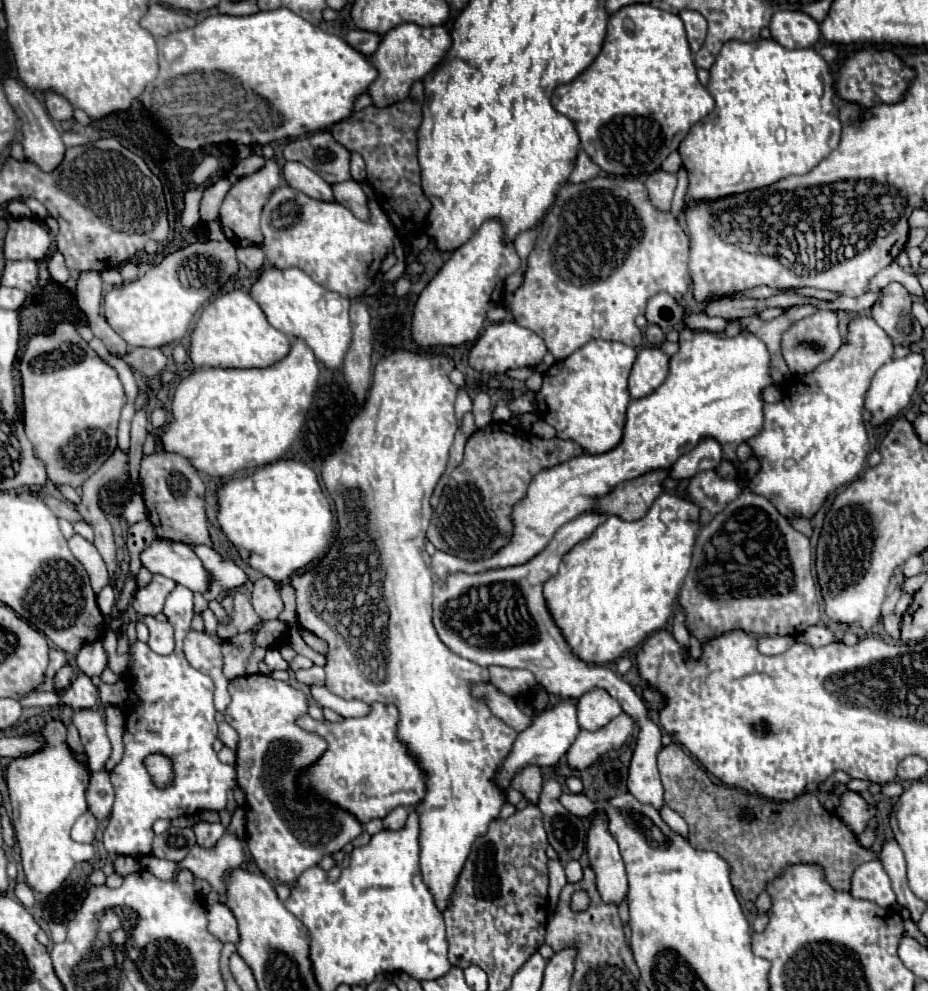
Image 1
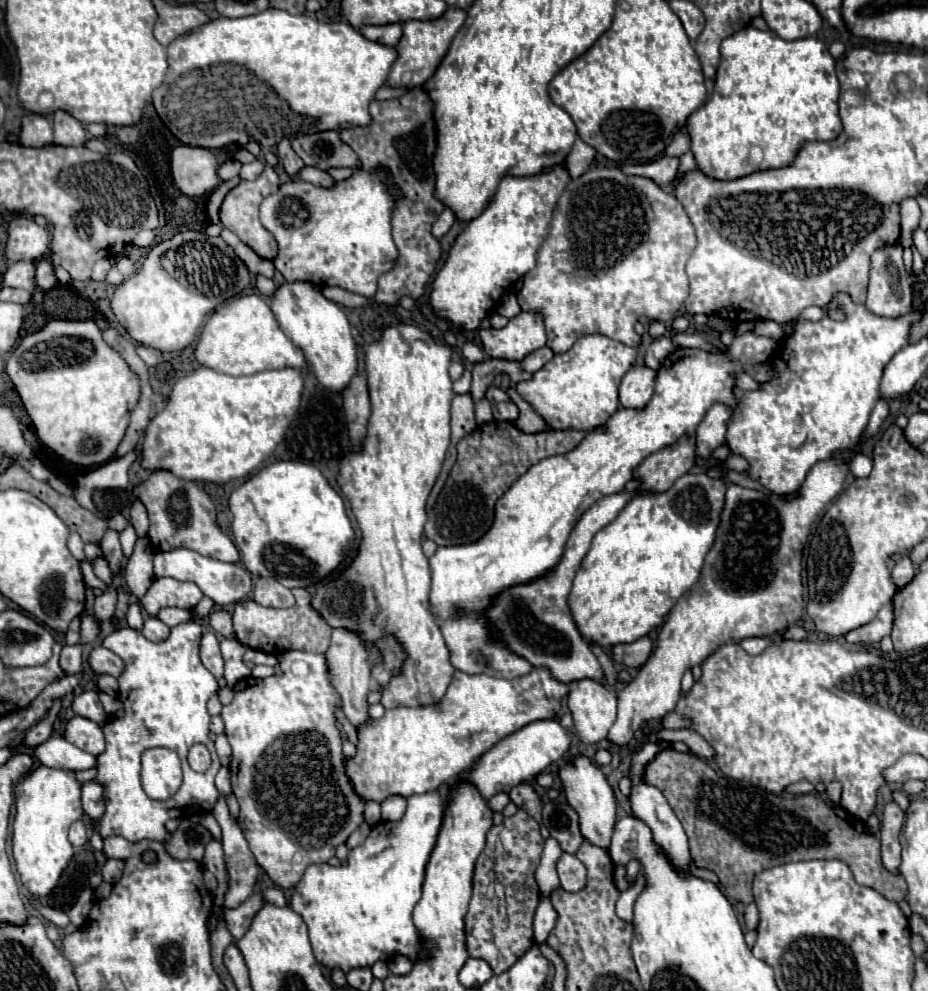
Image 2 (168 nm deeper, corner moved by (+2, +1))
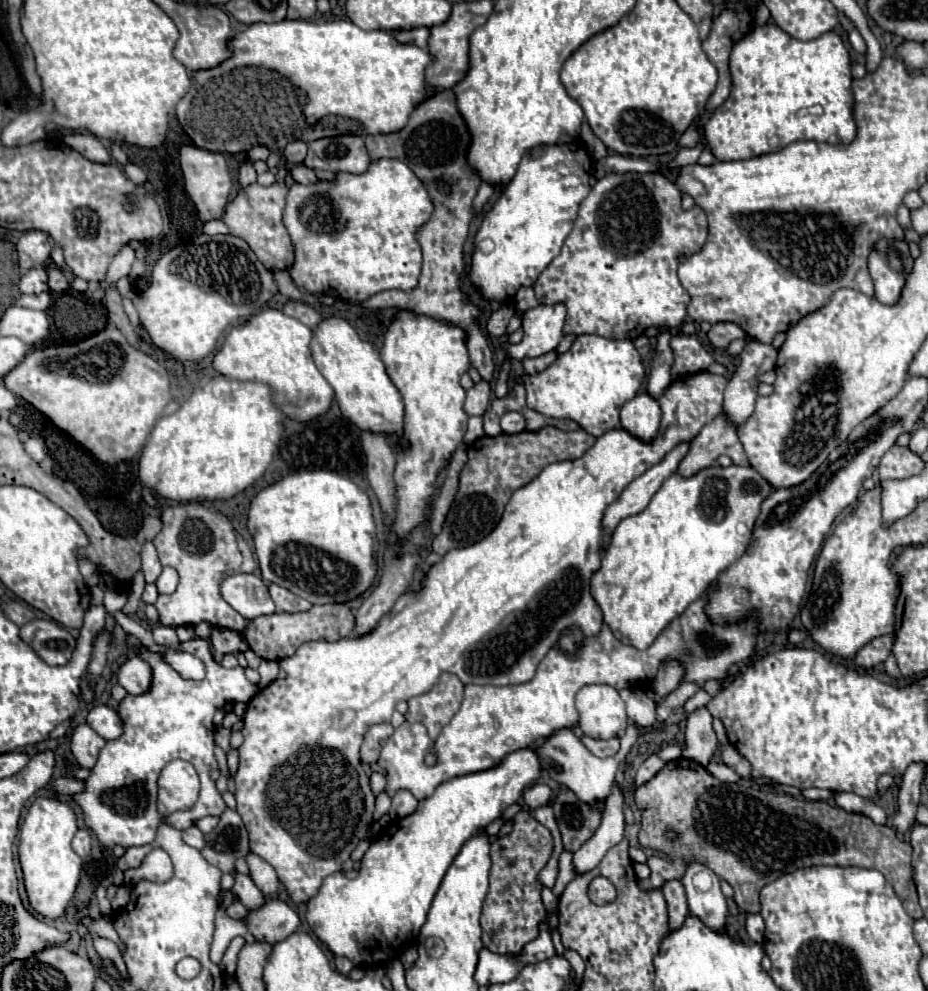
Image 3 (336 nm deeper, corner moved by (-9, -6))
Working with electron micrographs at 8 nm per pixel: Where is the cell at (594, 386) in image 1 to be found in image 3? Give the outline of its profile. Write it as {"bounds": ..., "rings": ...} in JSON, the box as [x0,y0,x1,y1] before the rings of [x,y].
{"bounds":[524,334,644,436],"rings":[[[596,334],[576,336],[572,348],[538,374],[524,374],[528,406],[550,418],[570,418],[592,436],[618,428],[620,408],[632,400],[644,380],[644,366],[630,340],[608,340]]]}

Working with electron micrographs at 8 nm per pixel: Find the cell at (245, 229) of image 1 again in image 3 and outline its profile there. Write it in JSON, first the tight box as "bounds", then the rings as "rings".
{"bounds":[218,182,294,272],"rings":[[[276,182],[268,188],[260,184],[250,184],[242,188],[234,200],[224,204],[218,216],[222,222],[226,222],[226,226],[230,228],[230,234],[246,240],[248,246],[254,250],[256,258],[272,272],[288,270],[294,264],[294,248],[286,232],[286,226],[282,224],[286,194],[288,194],[288,188],[284,186],[284,182]]]}

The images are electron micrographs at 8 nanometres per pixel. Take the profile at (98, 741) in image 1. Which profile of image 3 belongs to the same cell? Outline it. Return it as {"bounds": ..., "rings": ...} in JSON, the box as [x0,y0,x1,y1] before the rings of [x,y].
{"bounds":[70,724,106,768],"rings":[[[78,724],[70,740],[70,750],[82,768],[92,768],[104,744],[106,740],[100,738],[88,724]]]}

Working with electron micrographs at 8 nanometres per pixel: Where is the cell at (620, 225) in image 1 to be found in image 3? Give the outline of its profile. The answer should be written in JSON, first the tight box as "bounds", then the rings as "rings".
{"bounds":[534,172,708,338],"rings":[[[626,172],[606,174],[596,182],[586,200],[580,206],[578,218],[570,236],[566,238],[558,258],[546,266],[546,270],[534,282],[534,292],[540,304],[564,302],[568,318],[564,334],[598,334],[604,338],[634,338],[646,328],[678,328],[686,318],[686,306],[690,302],[688,292],[682,288],[676,268],[678,256],[690,256],[698,252],[708,236],[708,222],[702,208],[682,210],[680,190],[662,172]]]}

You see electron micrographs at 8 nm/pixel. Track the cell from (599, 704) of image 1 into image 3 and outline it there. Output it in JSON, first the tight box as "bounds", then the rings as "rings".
{"bounds":[576,684,628,738],"rings":[[[606,684],[584,686],[576,694],[580,728],[592,738],[620,738],[628,726],[626,706],[616,688]]]}

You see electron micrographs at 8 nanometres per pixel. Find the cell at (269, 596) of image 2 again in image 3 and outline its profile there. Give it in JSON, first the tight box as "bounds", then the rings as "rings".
{"bounds":[268,584,312,612],"rings":[[[270,584],[268,588],[270,588],[270,596],[272,596],[272,600],[280,612],[306,612],[312,606],[304,598],[298,598],[296,594],[292,594],[290,590],[286,590],[278,584]]]}

